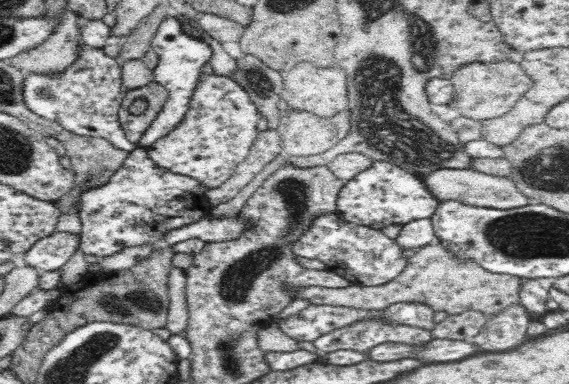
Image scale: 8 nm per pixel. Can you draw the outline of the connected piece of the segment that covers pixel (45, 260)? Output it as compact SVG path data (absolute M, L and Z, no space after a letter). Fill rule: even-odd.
M57 232L37 241L25 253L25 261L38 273L57 272L71 259L79 246L79 236Z

